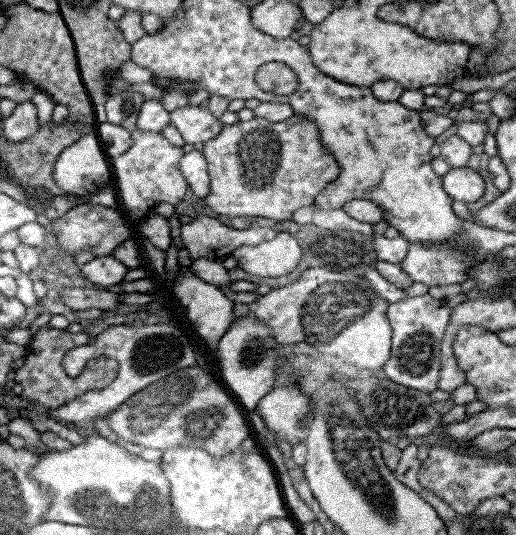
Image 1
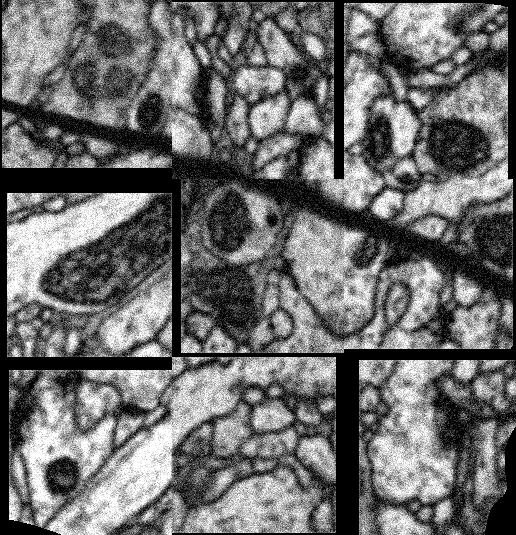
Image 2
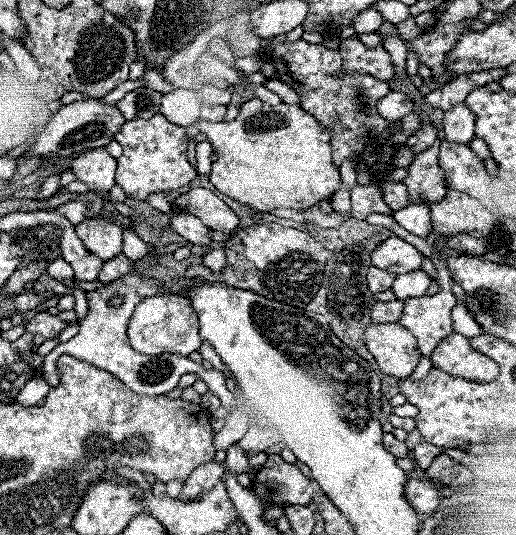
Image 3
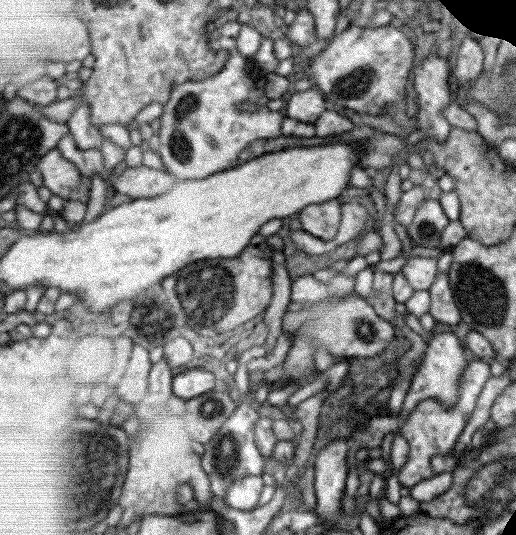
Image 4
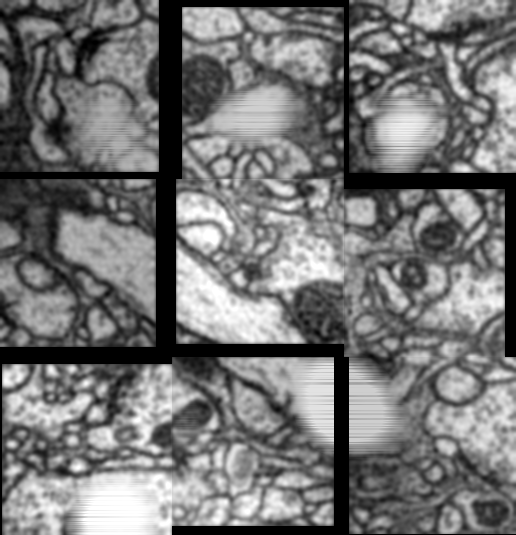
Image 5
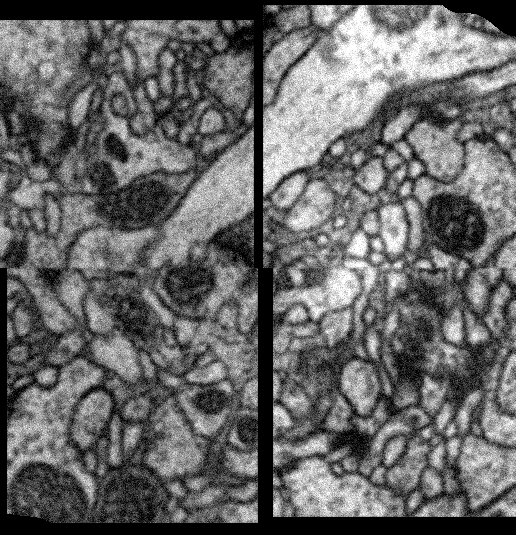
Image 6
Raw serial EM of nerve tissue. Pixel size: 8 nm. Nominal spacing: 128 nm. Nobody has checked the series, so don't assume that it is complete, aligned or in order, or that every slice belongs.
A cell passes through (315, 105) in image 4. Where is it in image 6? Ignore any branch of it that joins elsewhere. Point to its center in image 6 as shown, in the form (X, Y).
(211, 121)

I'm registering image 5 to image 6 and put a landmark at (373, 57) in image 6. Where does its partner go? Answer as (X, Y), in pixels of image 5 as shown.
(21, 186)

